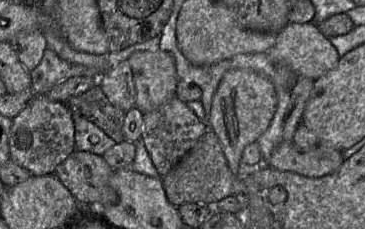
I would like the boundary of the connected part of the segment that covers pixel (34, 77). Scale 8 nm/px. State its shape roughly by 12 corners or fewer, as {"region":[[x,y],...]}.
{"region":[[47,47],[31,71],[41,95],[71,77],[107,72],[63,60]]}

